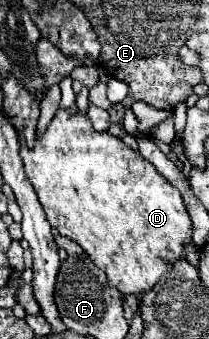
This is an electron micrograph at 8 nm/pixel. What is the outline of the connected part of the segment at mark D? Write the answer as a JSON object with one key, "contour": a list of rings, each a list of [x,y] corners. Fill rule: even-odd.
{"contour":[[[57,109],[45,133],[35,135],[33,149],[21,145],[21,159],[25,175],[31,181],[51,227],[79,243],[95,265],[107,273],[109,285],[117,287],[121,293],[147,293],[177,259],[185,257],[183,243],[191,239],[191,221],[189,213],[185,213],[181,193],[177,193],[177,189],[173,189],[173,185],[169,185],[139,151],[127,147],[109,131],[97,133],[85,113]]]}

